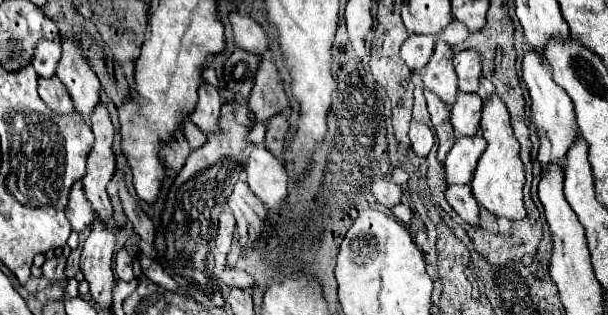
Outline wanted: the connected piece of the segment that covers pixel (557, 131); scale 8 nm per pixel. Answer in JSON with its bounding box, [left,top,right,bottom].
[521,49,577,165]

